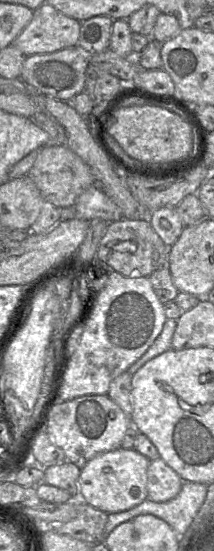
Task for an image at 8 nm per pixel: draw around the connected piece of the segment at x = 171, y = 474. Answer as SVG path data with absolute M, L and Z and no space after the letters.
M158 457L150 460L147 469L147 499L166 502L174 498L182 487L182 478Z

